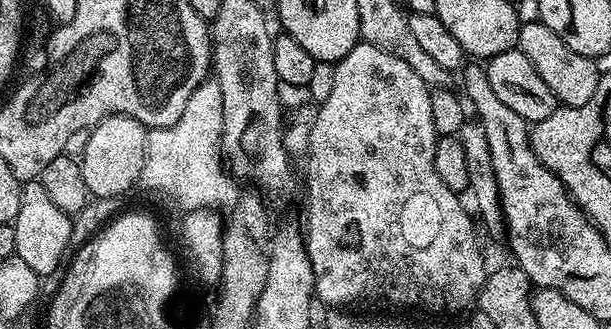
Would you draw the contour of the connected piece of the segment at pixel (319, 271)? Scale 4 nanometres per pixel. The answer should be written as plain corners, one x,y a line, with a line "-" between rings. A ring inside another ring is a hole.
363,41
350,49
350,53
346,53
346,57
342,57
335,68
330,97
326,97
326,101
315,108
312,132
308,135
308,208
304,211
305,223
302,223
302,230
310,265
314,269
315,298
319,302
321,299
328,309
348,309
352,307
351,303
376,303
381,299
392,307
425,307
428,311
466,310
471,303
473,306
479,300
486,266
484,255
476,244
477,228
469,208
460,204
461,196
457,192
446,189
442,177
438,177
438,169
434,169
434,149
438,136
434,129
434,117
430,113
432,91
422,81
422,77
418,77
418,73
406,65
406,61
386,53
386,49
378,49

